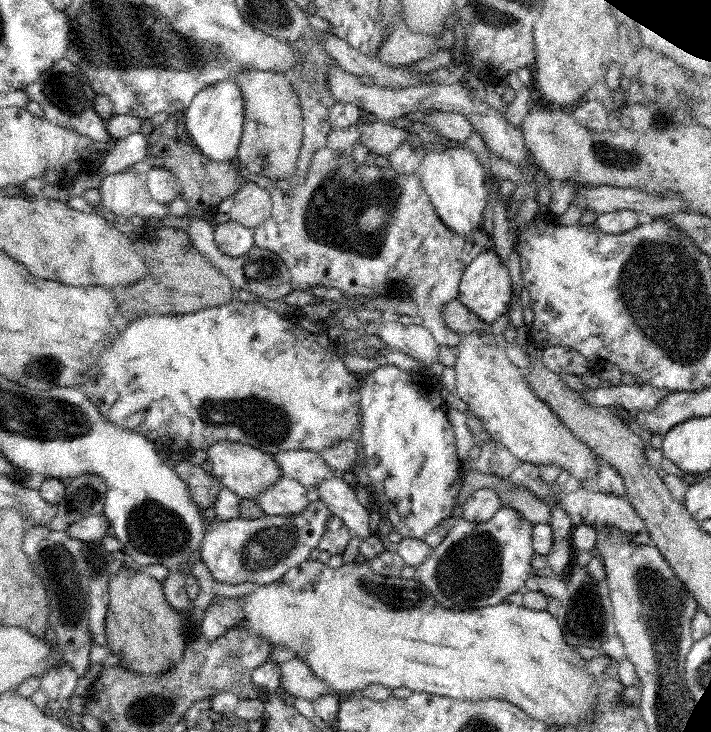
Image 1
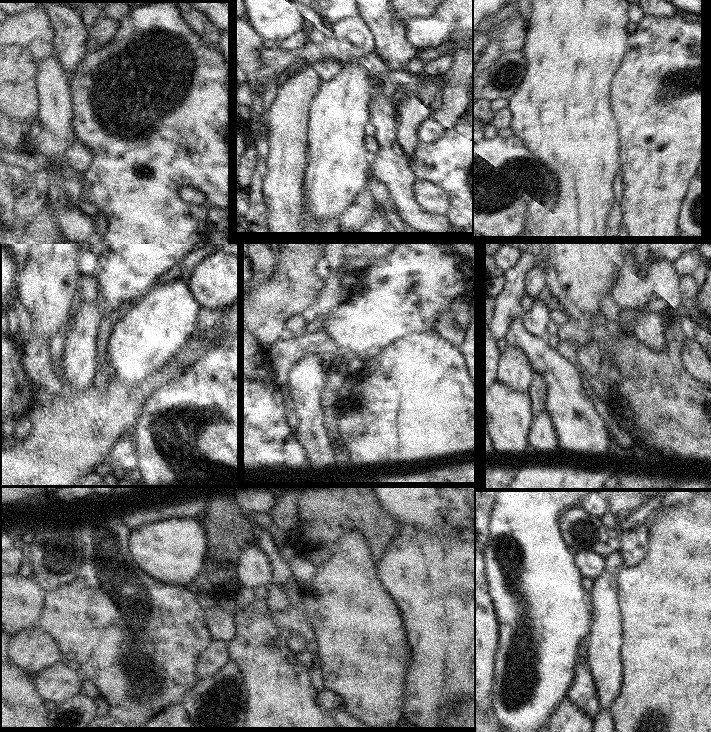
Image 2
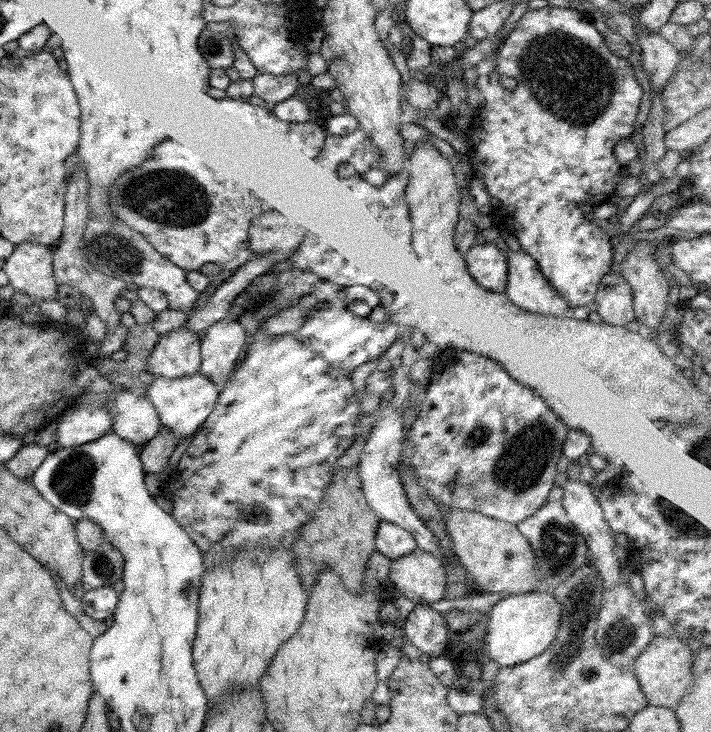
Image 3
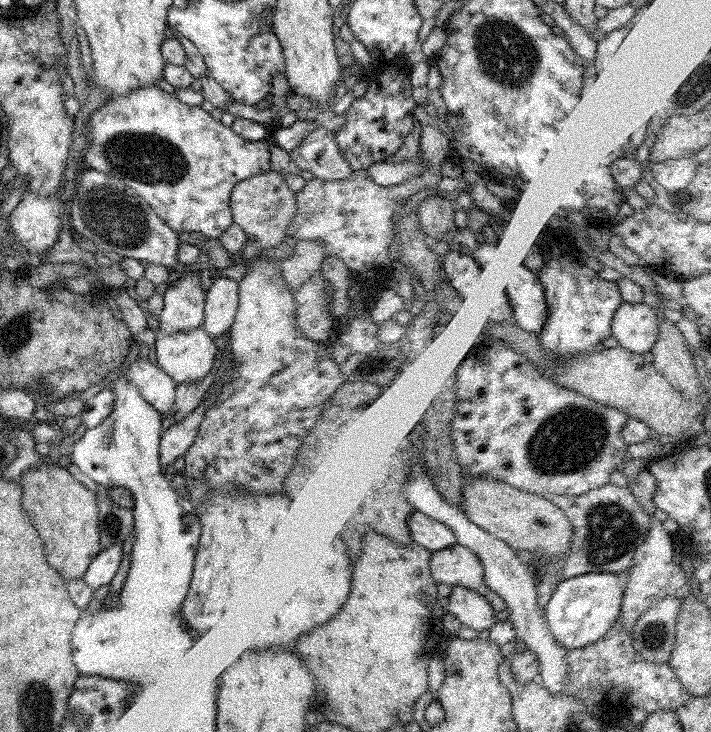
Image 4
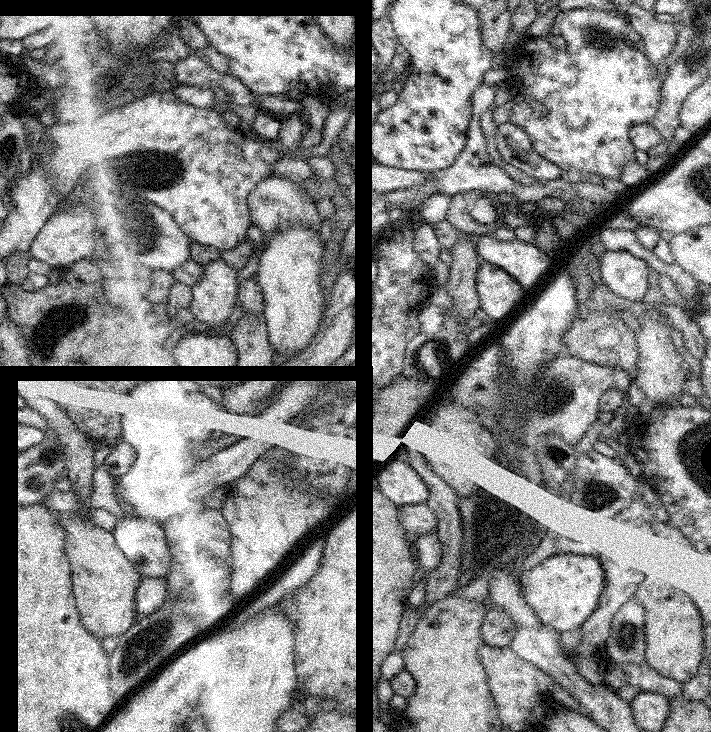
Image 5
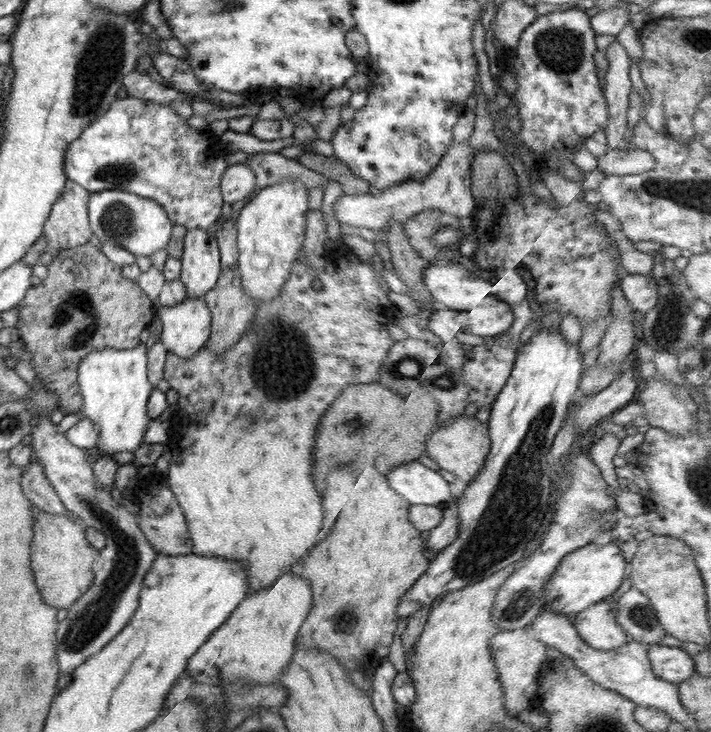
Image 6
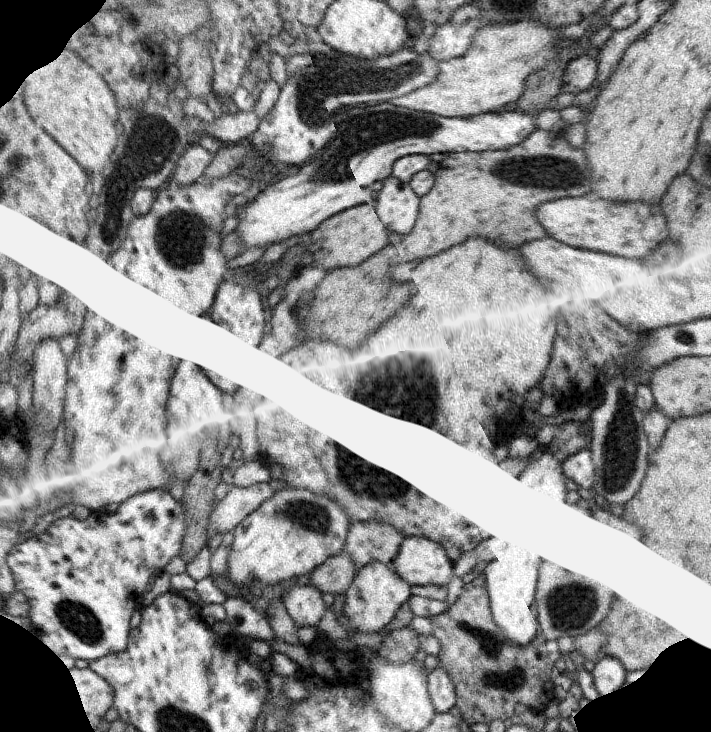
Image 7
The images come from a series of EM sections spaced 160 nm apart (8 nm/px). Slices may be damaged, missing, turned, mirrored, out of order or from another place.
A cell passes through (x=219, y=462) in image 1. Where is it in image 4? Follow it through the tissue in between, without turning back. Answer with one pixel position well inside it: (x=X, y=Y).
(x=186, y=356)

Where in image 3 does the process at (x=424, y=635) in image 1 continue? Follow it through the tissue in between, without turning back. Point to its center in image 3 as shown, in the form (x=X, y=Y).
(x=145, y=13)

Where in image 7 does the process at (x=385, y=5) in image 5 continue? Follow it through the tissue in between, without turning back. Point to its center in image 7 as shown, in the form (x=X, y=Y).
(x=191, y=696)

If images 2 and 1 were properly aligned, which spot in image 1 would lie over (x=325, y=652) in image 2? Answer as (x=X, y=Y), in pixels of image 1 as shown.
(x=72, y=212)

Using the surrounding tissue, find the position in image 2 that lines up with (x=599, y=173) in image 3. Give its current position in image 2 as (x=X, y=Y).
(x=97, y=176)

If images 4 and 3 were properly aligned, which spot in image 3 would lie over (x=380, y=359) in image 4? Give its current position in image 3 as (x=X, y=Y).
(x=388, y=385)

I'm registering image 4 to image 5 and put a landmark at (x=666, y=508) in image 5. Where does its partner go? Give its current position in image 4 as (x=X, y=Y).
(x=685, y=548)

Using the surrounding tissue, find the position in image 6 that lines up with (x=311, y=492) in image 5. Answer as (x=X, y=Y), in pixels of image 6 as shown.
(x=267, y=466)

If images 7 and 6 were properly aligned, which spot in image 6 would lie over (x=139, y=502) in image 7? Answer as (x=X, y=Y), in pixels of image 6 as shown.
(x=433, y=151)

